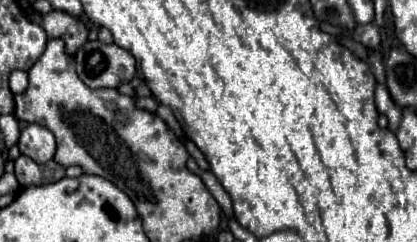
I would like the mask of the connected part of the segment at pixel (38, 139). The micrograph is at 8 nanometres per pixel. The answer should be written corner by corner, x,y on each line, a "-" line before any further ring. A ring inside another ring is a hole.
28,125
18,139
18,147
22,155
28,155
36,163
48,163
56,153
54,135
42,125

